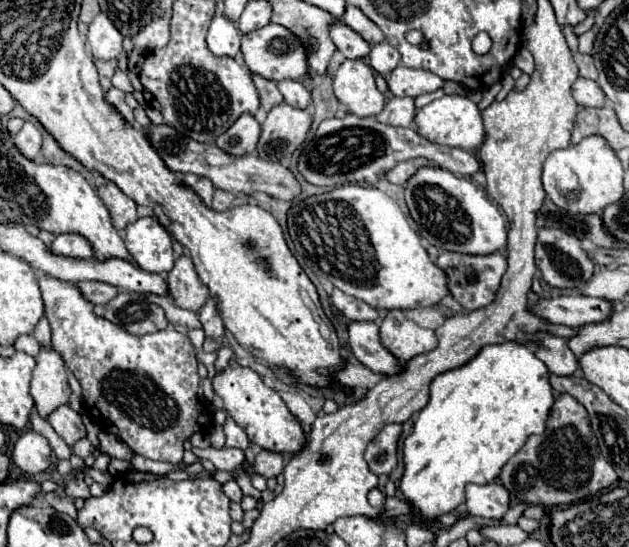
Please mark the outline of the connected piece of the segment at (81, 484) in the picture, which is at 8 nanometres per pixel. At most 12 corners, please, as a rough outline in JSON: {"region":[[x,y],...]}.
{"region":[[82,478],[66,482],[66,496],[90,498],[90,488]]}

